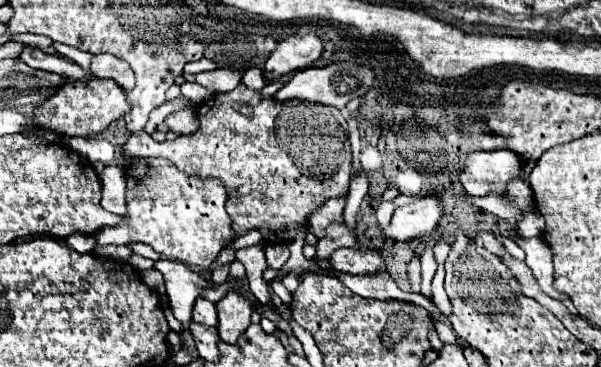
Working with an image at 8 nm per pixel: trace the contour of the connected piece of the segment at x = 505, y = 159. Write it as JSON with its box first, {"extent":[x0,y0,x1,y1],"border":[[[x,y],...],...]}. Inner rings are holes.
{"extent":[460,149,522,195],"border":[[[498,149],[468,155],[460,183],[470,195],[502,195],[508,181],[514,177],[522,177],[520,159],[508,149]]]}

